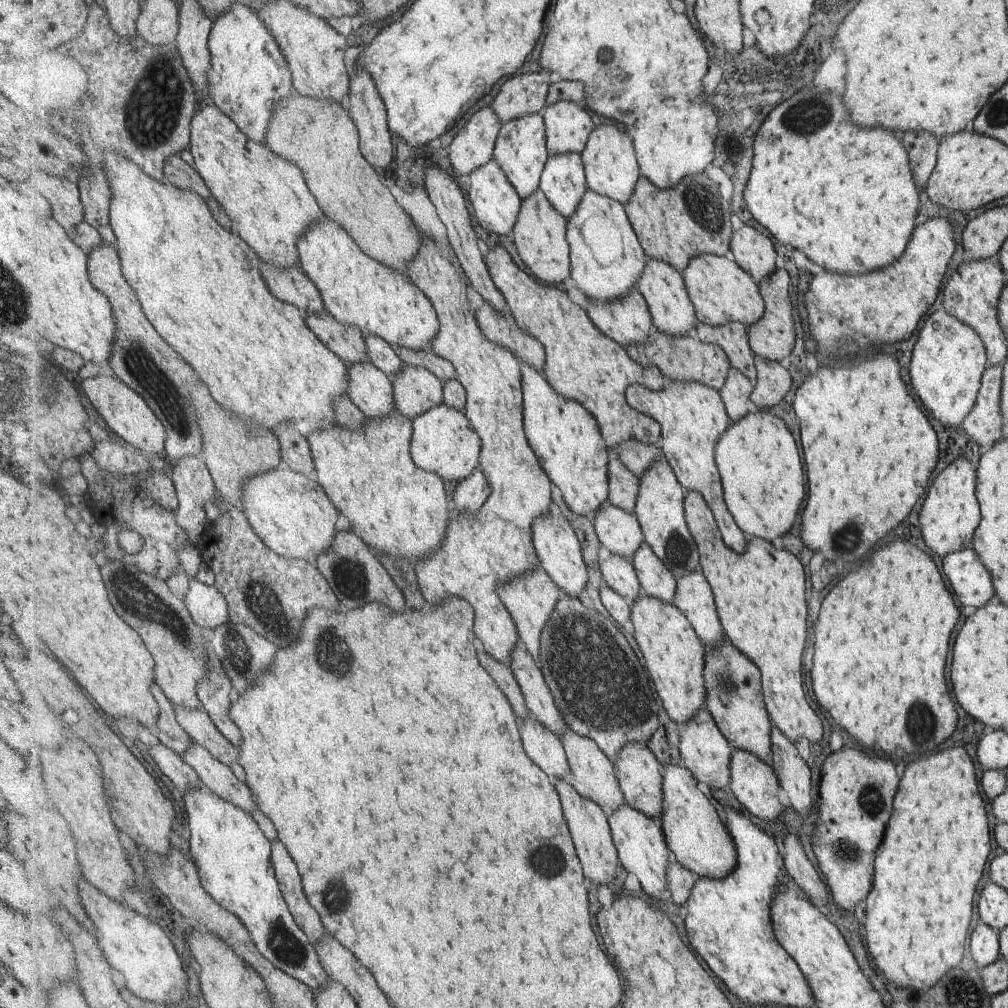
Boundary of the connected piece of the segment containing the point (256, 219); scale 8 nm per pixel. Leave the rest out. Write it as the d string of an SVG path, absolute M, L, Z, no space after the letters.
M202 102L200 109L192 118L192 139L189 151L194 158L196 169L211 189L213 196L219 200L233 222L238 224L238 232L258 254L262 265L291 266L300 258L297 239L311 225L320 223L325 218L316 196L308 187L304 172L293 161L277 154L265 142L249 138L237 126L232 117L227 116L217 105Z

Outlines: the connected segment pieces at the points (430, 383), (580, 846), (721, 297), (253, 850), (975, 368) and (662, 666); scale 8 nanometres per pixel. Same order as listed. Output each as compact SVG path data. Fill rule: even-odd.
M403 366L391 380L396 407L411 420L444 403L444 383L428 368Z
M553 780L560 794L565 818L568 820L574 843L577 845L577 854L581 857L581 864L589 882L595 884L609 884L617 876L620 856L613 840L612 828L608 821L608 814L593 799L584 797L572 785L571 781Z
M711 253L694 256L682 274L699 323L719 326L741 321L751 326L765 314L766 302L757 280L731 256Z
M209 788L191 789L183 795L183 804L188 815L189 853L194 858L201 887L223 907L236 914L249 929L257 948L267 960L277 968L293 975L315 990L323 988L329 981L329 973L321 964L319 953L313 940L296 921L281 890L276 868L272 861L272 841L263 834L257 820L251 813L245 812L233 802L225 800L221 795L213 793Z
M943 309L934 312L921 326L911 350L909 378L921 406L943 426L956 428L963 422L976 402L980 376L987 370L987 352L980 337L971 327Z
M643 591L631 608L634 638L653 677L655 690L672 719L682 726L707 702L705 644L688 616L674 602L665 602Z

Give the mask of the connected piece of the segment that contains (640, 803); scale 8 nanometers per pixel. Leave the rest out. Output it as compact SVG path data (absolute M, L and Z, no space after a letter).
M646 742L629 743L614 762L617 778L620 780L621 790L626 802L633 808L642 810L655 819L661 818L664 812L664 772L663 764L657 755L648 747Z

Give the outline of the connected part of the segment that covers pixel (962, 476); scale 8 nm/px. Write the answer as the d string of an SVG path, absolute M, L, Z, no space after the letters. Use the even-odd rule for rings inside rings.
M953 460L933 478L925 499L919 503L916 511L922 542L925 546L943 558L945 555L959 552L970 546L971 534L974 534L980 522L980 508L977 508L973 496L973 484L976 476L966 460Z

